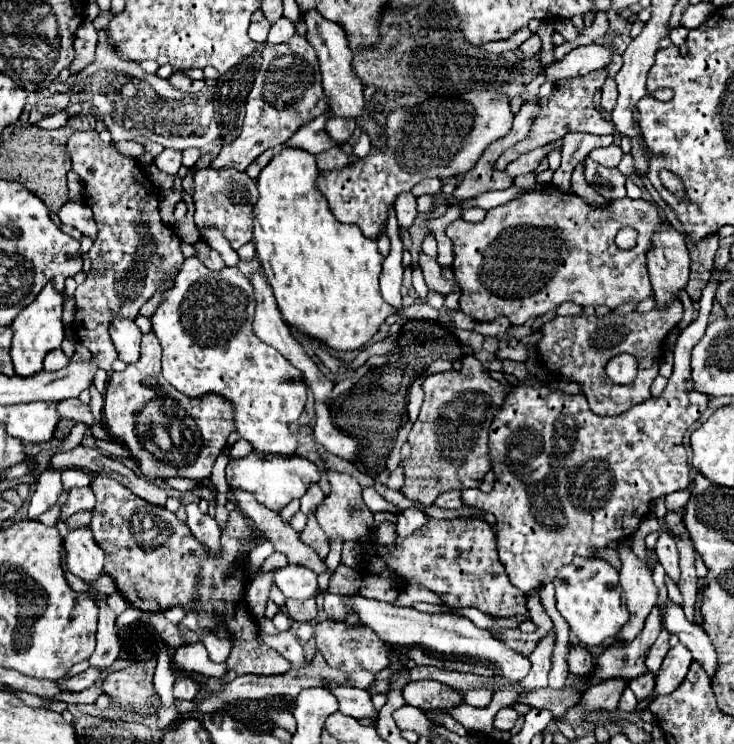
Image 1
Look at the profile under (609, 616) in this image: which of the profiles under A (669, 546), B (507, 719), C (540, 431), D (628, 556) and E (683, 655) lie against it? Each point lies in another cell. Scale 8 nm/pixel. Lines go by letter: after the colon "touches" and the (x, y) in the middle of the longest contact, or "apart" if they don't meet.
A: apart
B: apart
C: touches (570, 562)
D: touches (625, 602)
E: apart

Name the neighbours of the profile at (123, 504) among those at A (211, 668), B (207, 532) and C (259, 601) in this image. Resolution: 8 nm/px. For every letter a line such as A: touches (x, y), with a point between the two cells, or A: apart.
A: touches (224, 672)
B: touches (204, 543)
C: touches (248, 602)

